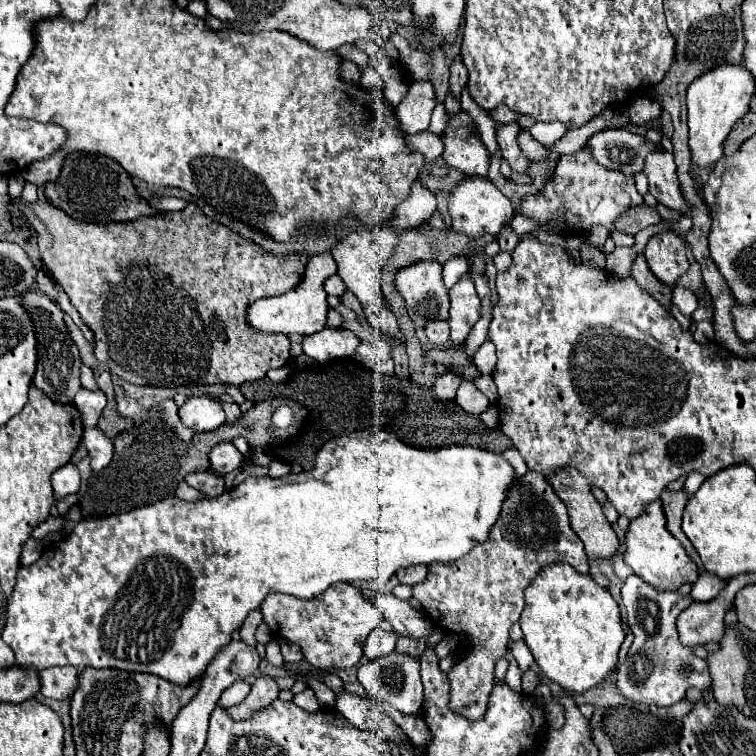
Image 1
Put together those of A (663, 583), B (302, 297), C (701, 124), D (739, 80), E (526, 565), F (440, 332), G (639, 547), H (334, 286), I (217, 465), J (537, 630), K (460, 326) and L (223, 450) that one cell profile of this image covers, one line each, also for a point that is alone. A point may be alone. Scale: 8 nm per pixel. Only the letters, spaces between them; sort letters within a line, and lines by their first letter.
A G
B
C D
E
F
H
I L
J
K

